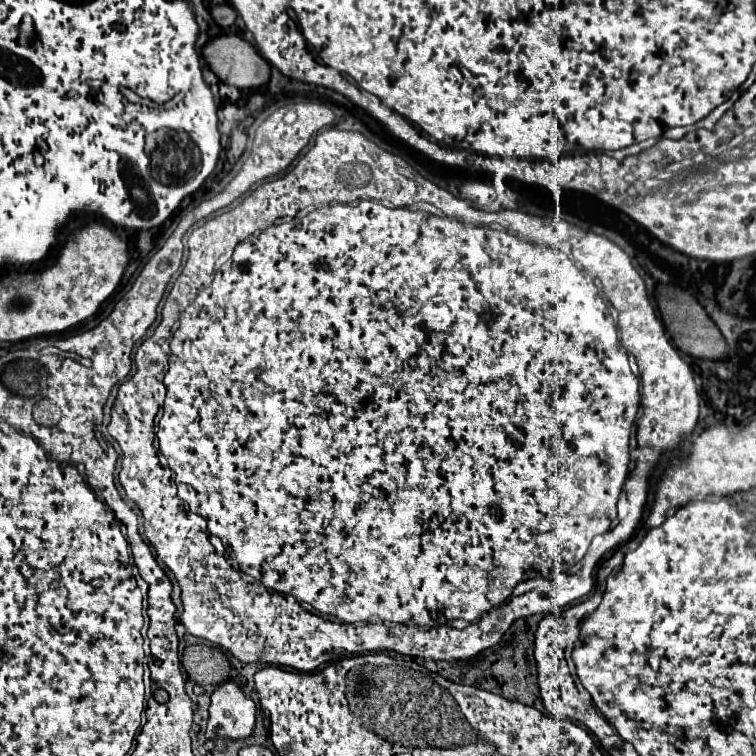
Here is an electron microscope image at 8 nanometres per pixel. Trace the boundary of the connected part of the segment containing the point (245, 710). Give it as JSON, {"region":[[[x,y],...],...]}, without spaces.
{"region":[[[223,682],[211,696],[207,738],[247,740],[255,726],[255,702],[235,682]]]}

